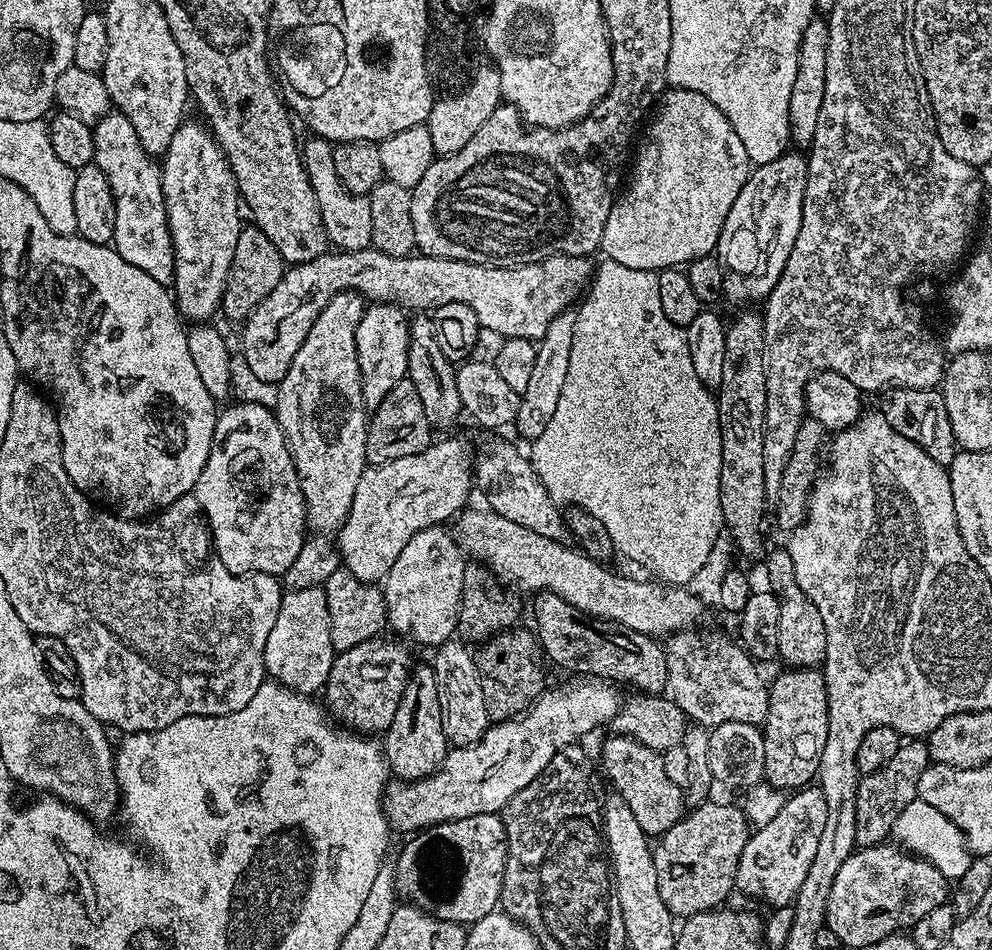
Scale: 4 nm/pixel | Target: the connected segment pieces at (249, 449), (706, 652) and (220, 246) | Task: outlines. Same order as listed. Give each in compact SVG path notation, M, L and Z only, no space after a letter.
M236 402L233 408L225 412L223 409L217 415L210 458L206 458L206 466L202 466L194 495L204 510L220 561L231 572L265 572L268 576L280 578L302 550L306 539L306 517L300 479L273 409L261 404Z
M700 630L673 632L663 641L670 698L701 728L711 730L722 722L763 725L768 713L768 684L756 669L757 661L716 632L696 631Z
M181 123L174 138L170 138L170 146L162 157L160 174L176 263L170 288L185 321L208 322L221 307L230 262L234 262L234 246L238 246L242 227L242 197L236 189L228 159L211 131L203 123L188 123Z

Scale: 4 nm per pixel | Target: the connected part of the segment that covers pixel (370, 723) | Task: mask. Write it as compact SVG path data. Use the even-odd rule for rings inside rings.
M384 639L358 642L358 646L350 646L350 650L337 652L336 661L330 666L326 685L327 707L343 727L357 734L387 732L390 722L394 722L394 713L398 710L398 702L402 700L408 681L408 673L414 664L403 639Z

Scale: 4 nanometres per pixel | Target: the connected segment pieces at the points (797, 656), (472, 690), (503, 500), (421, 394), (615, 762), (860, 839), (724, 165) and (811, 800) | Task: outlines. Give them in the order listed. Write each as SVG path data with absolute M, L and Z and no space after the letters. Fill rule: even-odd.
M780 546L770 552L763 560L764 568L768 571L767 587L780 603L778 657L781 661L785 660L788 668L820 668L826 658L826 625L822 623L822 614L818 614L818 606L814 606L814 602L802 594L802 586L798 586L798 578L794 578L794 562L790 562L787 547Z
M459 639L447 640L445 644L435 649L436 657L430 660L430 666L436 675L438 702L442 706L442 730L449 745L458 748L478 742L490 723L476 661L473 653L471 651L468 653L463 646L465 647Z
M496 440L480 457L477 455L474 460L474 484L479 491L480 488L484 491L488 499L487 507L502 518L510 518L510 522L518 522L518 526L526 526L526 530L534 530L534 534L542 534L542 538L561 542L569 539L561 505L554 503L546 486L542 486L531 459L525 453L523 456L514 445Z
M416 314L408 321L408 375L407 380L414 382L414 390L418 390L418 398L422 398L422 410L426 410L426 418L433 430L448 428L459 416L462 416L460 399L458 398L458 382L456 381L457 365L438 347L438 334L434 334L434 322L428 314Z
M609 735L609 740L600 748L600 760L604 763L604 772L613 784L615 795L621 796L634 813L638 826L650 838L664 835L670 826L680 821L686 812L686 792L683 787L670 782L666 774L664 757L661 753L650 750L650 746L642 746L642 742L634 742L629 736Z
M914 738L905 741L894 757L876 771L860 777L858 790L855 791L855 840L859 848L869 848L883 843L892 833L898 815L918 798L917 786L924 769L928 768L928 746L925 741Z
M669 87L659 97L651 116L644 137L643 132L639 137L640 145L638 140L634 148L636 165L633 168L631 165L622 191L612 201L612 209L606 218L606 230L602 230L599 251L604 252L603 255L609 260L630 266L630 270L659 273L665 268L680 268L694 258L715 253L726 214L730 214L734 198L742 194L742 186L748 180L750 163L749 145L734 134L734 126L730 126L726 114L722 114L722 110L718 110L710 98L694 90Z
M805 786L793 791L785 799L784 805L764 828L756 828L749 835L746 846L742 850L742 858L736 871L736 887L738 892L760 898L771 907L789 906L795 899L798 890L805 881L810 870L810 862L814 862L814 854L818 851L818 841L822 839L822 829L826 823L826 798L818 786Z

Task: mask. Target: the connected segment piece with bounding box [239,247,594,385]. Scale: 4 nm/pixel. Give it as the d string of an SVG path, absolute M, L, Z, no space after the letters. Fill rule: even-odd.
M374 247L353 252L329 250L310 262L291 265L285 271L278 286L274 286L243 321L244 337L240 340L239 351L256 377L262 378L262 382L279 385L286 370L290 370L294 354L298 354L302 342L306 342L314 318L326 310L326 302L330 302L334 294L343 292L359 292L365 301L398 304L405 310L435 310L450 302L462 302L462 306L470 306L470 310L478 314L481 328L494 330L497 337L539 342L549 322L569 311L589 287L594 275L592 262L587 256L559 255L538 264L490 268L486 264L423 254L394 258Z

